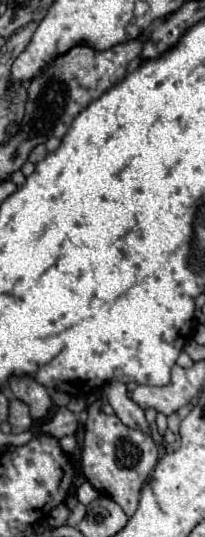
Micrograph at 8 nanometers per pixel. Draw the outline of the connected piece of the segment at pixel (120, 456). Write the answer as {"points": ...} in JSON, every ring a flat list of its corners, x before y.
{"points":[[91,410,85,424,85,438,81,449,84,476,87,476,87,480,97,488,99,494,115,500,123,508,123,512,131,516,137,510,141,488,159,460,153,438,143,430,133,430,125,426,115,414,107,416,101,410]]}

